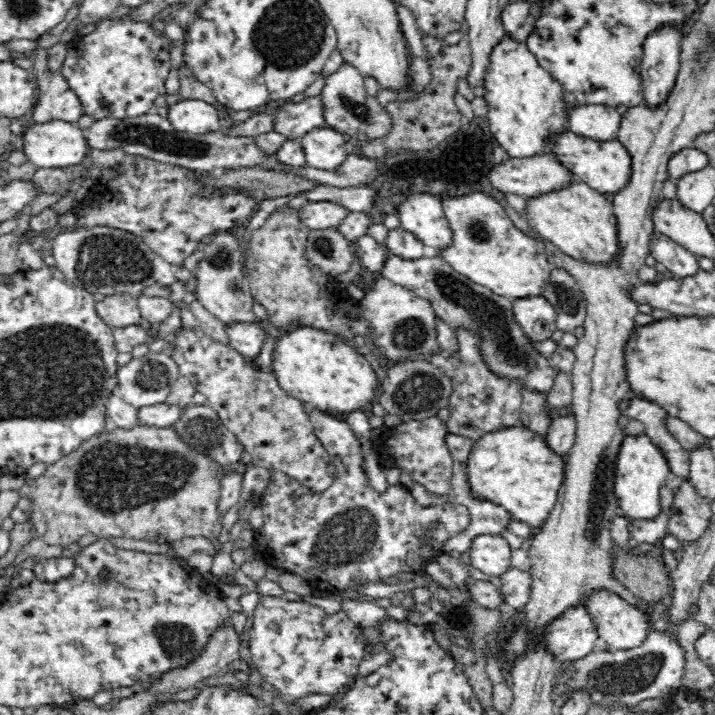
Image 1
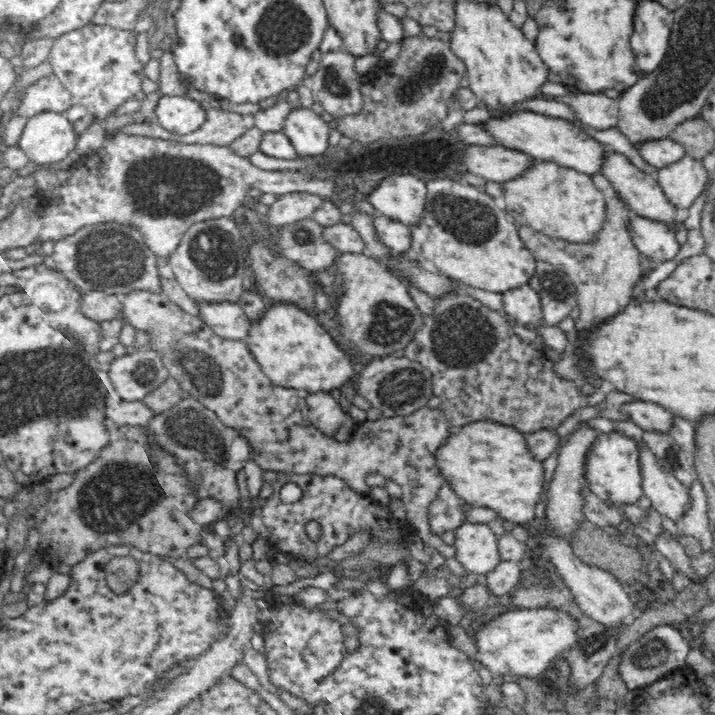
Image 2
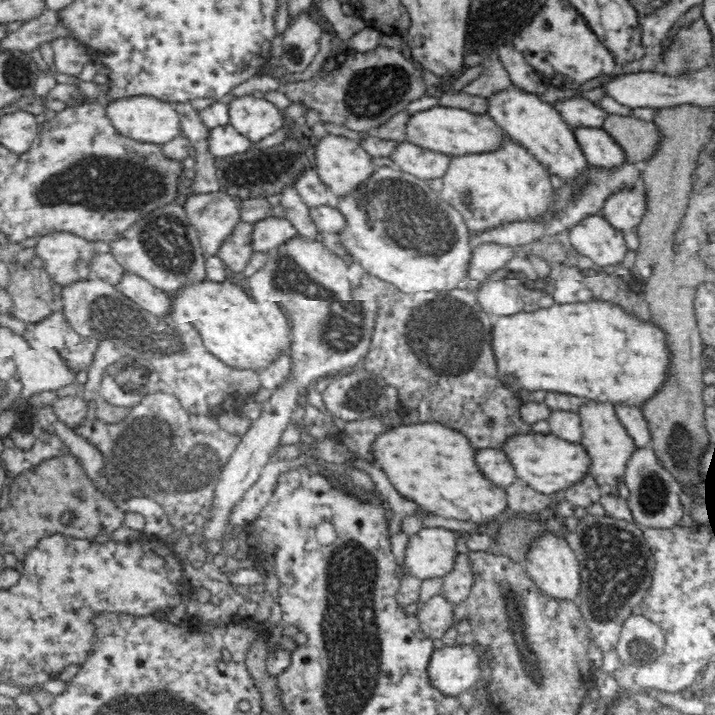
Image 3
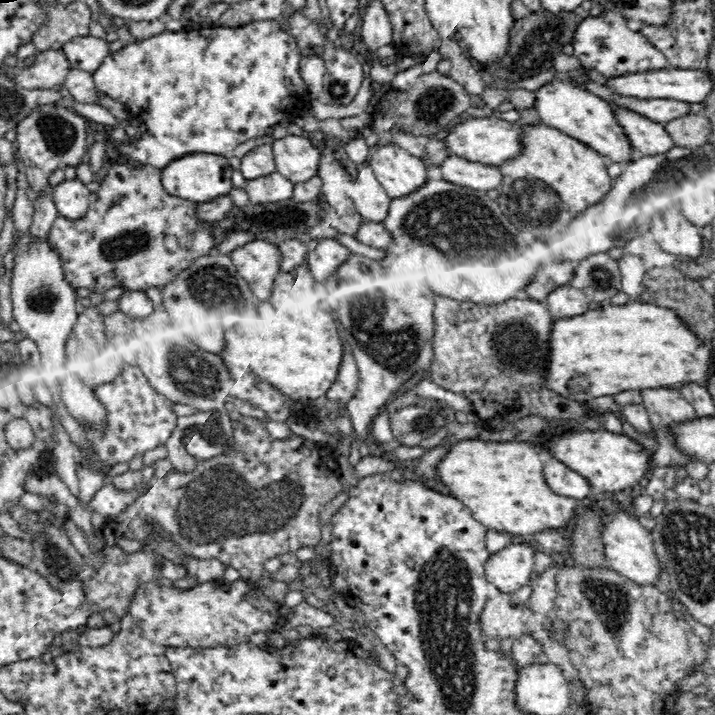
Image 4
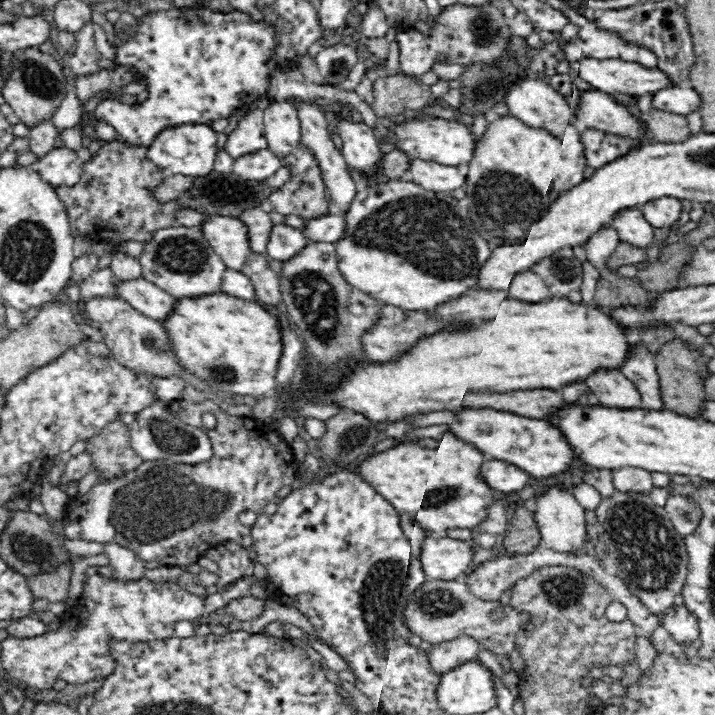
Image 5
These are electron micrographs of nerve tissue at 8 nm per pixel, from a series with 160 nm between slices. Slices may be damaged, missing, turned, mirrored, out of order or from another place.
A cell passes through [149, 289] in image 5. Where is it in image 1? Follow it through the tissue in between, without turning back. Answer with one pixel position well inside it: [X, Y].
[249, 339]

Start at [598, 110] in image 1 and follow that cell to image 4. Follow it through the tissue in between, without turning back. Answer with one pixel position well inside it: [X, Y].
[661, 111]

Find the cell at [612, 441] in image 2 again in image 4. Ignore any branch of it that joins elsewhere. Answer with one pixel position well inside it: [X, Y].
[612, 463]

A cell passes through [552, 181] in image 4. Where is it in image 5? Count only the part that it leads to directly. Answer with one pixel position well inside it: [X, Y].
[522, 177]

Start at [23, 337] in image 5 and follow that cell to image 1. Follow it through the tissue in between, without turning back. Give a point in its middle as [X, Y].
[120, 311]

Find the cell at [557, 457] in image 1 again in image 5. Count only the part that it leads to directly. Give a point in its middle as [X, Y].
[444, 485]

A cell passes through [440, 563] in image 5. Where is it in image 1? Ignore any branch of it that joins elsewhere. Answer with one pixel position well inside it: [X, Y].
[492, 555]

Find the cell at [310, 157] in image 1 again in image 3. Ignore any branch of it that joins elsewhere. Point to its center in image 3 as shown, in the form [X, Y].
[253, 116]

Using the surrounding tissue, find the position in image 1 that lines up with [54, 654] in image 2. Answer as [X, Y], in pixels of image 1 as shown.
[47, 645]

